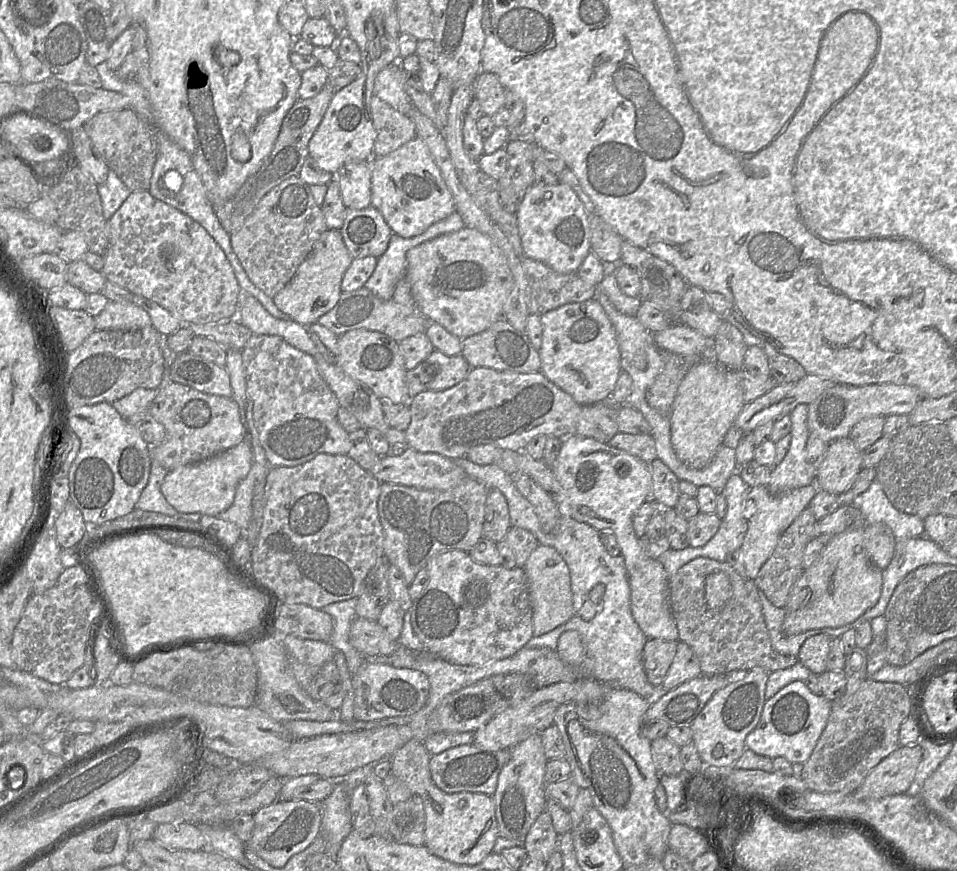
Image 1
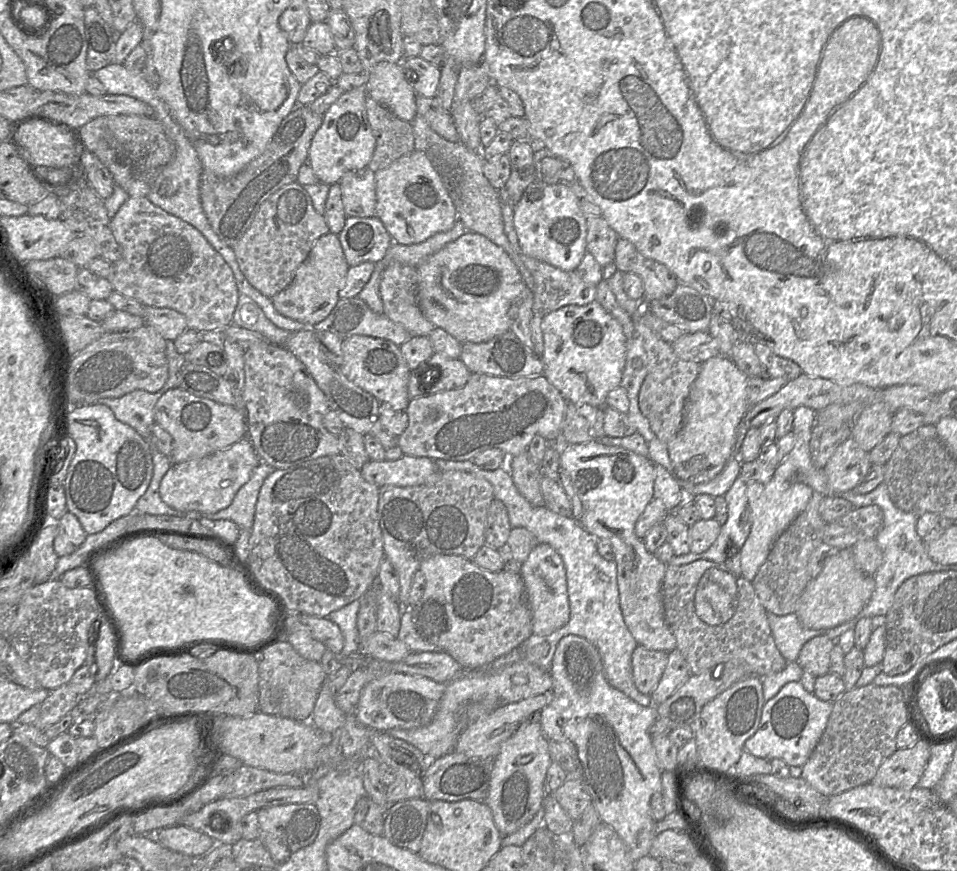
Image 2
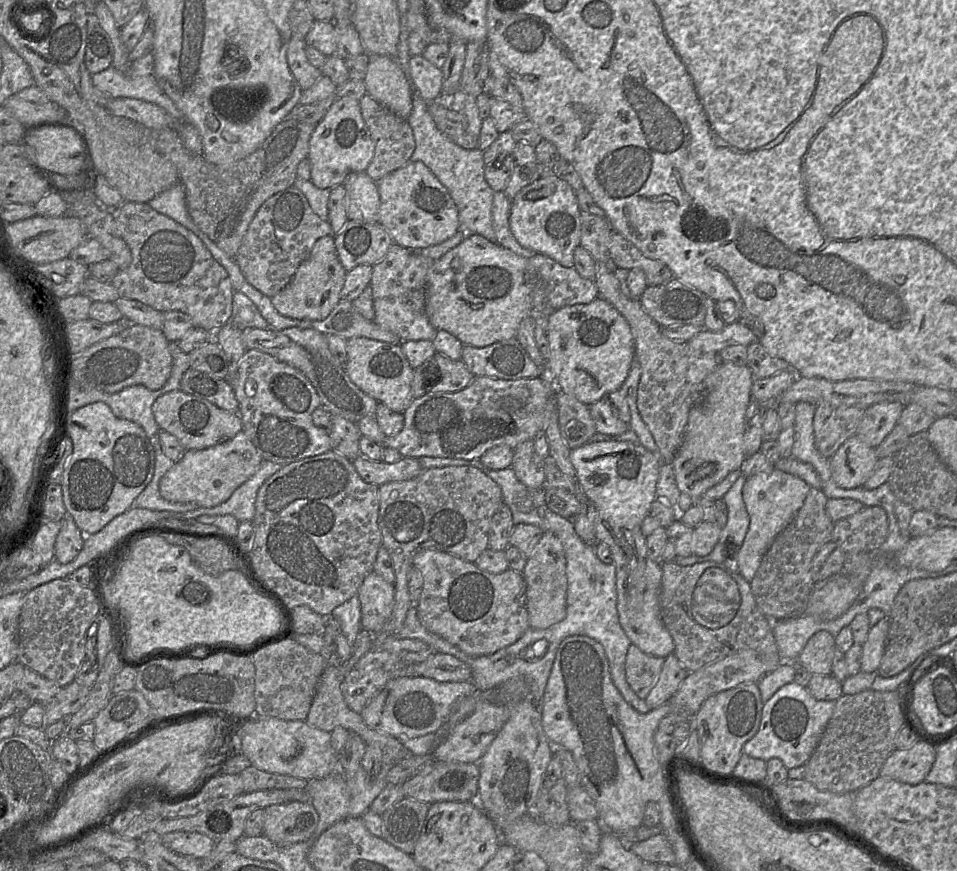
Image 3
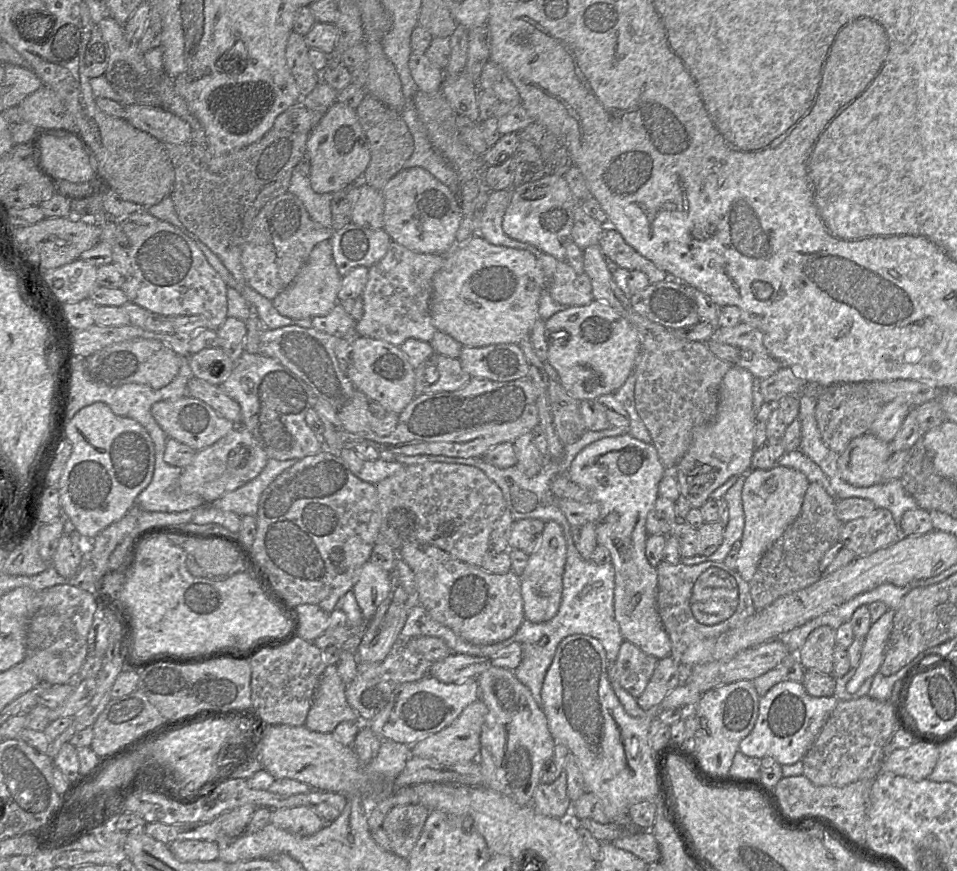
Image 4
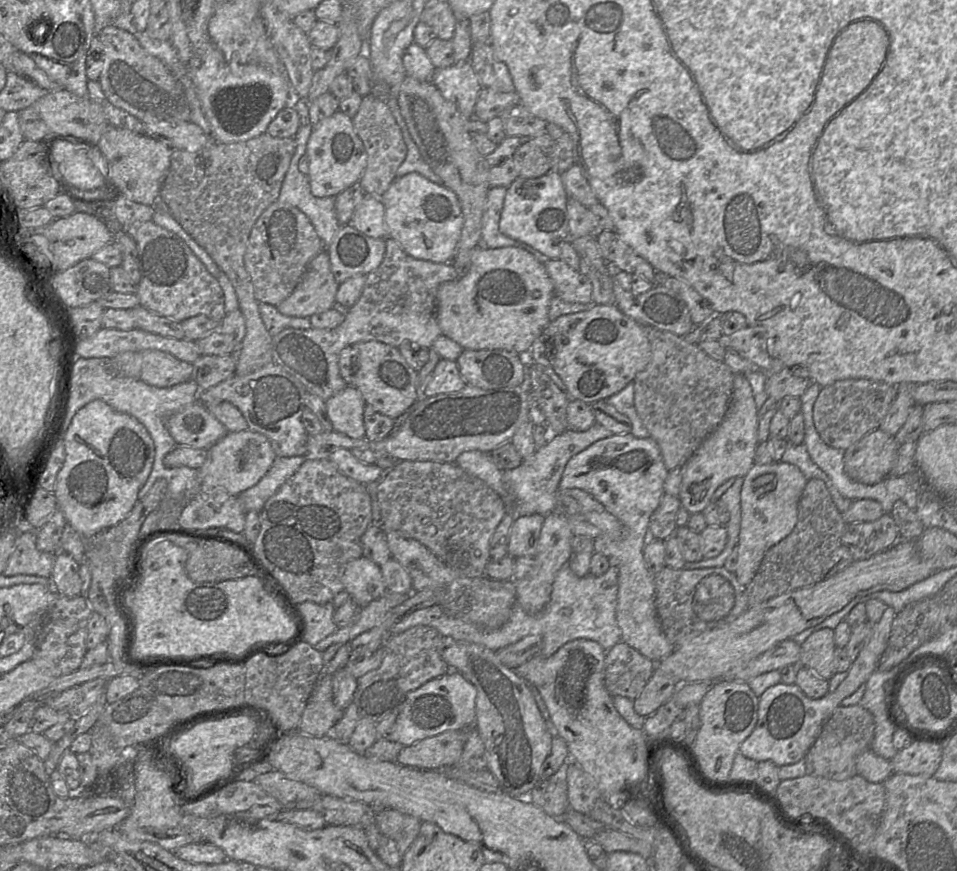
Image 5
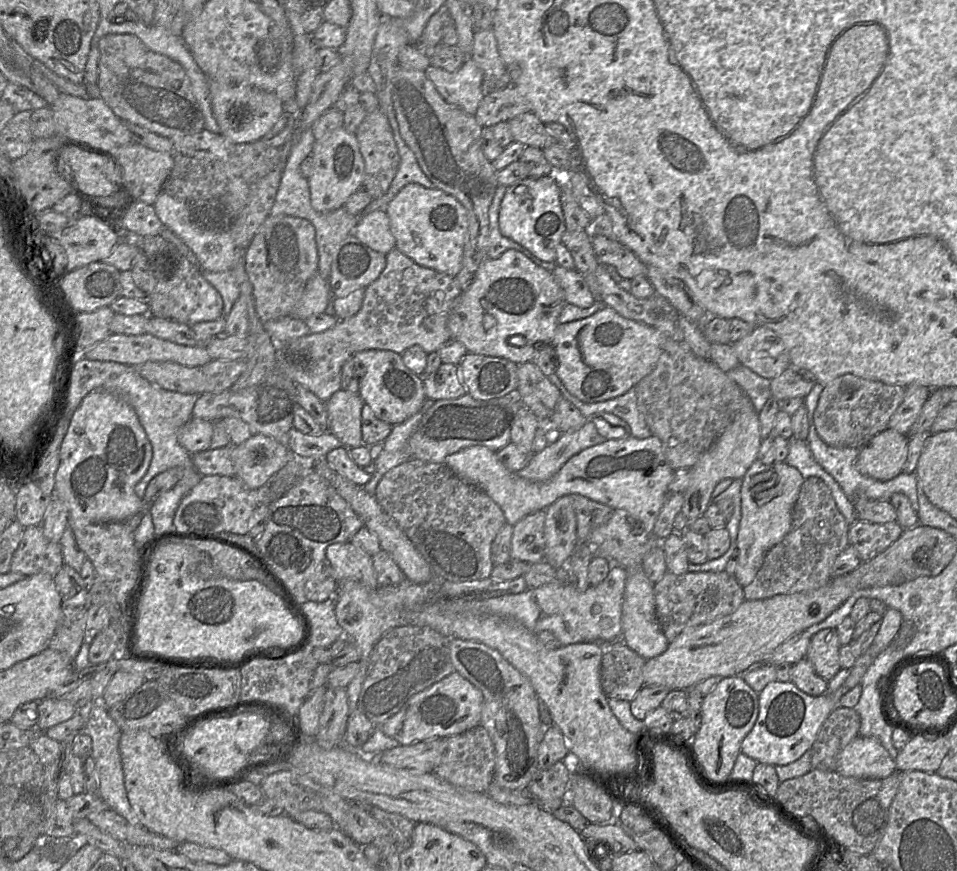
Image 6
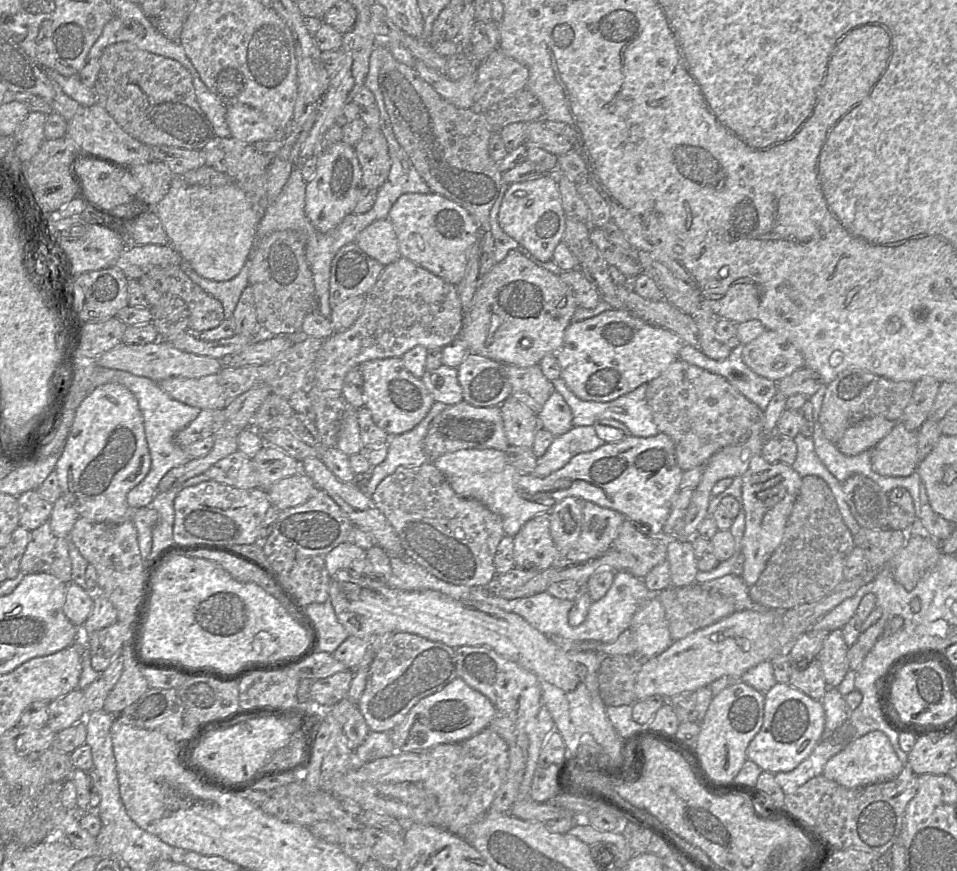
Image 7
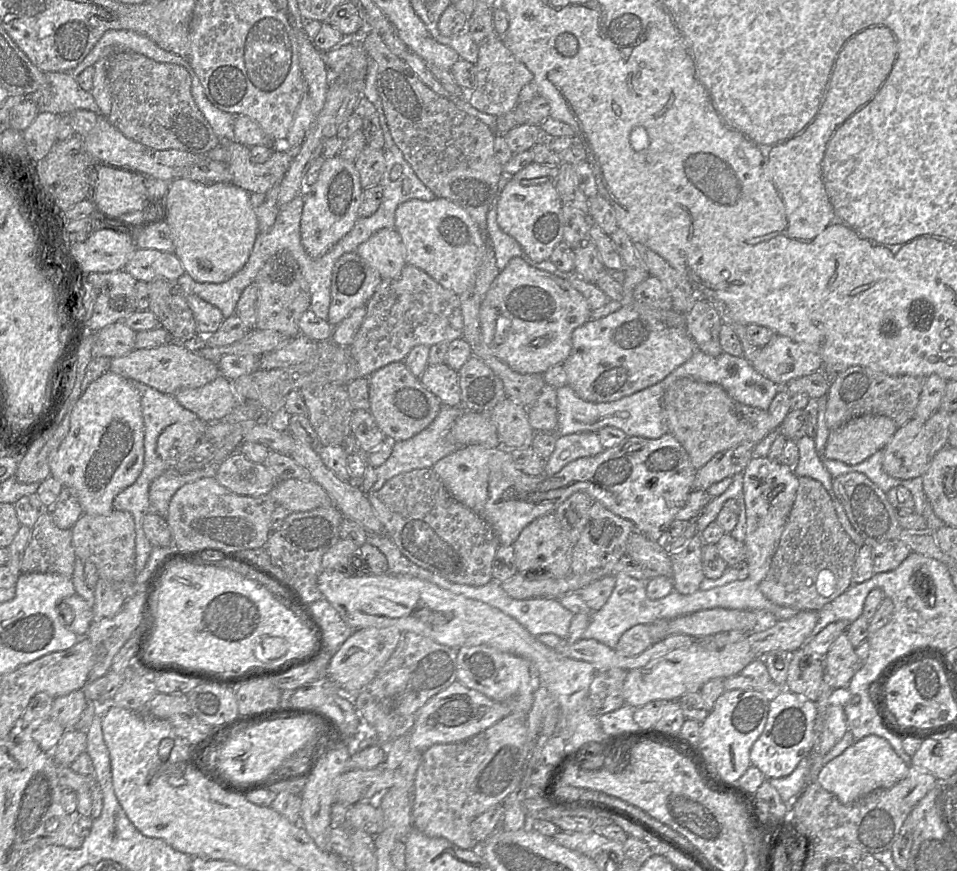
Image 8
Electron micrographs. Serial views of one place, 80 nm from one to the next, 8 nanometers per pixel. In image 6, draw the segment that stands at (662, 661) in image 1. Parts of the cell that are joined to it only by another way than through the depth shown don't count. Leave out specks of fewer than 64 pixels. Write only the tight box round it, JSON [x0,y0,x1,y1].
[601,639,646,702]

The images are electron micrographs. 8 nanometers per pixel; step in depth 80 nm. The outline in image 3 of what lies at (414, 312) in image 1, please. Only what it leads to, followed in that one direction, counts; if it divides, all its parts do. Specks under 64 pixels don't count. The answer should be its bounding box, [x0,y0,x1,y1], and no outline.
[311,299,402,344]

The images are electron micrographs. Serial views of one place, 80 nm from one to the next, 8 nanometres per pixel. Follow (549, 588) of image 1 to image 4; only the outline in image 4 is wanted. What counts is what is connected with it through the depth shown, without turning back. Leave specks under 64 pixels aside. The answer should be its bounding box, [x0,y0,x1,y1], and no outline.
[519,521,567,623]

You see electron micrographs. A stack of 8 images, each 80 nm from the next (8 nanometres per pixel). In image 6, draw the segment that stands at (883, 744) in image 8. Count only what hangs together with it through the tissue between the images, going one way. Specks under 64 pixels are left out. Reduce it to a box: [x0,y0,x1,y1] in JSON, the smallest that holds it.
[837,736,897,779]

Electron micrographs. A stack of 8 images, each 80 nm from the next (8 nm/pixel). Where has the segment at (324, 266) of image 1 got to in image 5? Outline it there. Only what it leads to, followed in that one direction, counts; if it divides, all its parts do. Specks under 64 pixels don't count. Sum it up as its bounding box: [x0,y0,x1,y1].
[276,249,338,318]

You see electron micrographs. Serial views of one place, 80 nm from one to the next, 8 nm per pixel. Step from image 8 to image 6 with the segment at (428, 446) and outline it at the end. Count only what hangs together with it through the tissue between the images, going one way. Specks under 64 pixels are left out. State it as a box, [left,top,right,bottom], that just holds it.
[362,397,436,495]

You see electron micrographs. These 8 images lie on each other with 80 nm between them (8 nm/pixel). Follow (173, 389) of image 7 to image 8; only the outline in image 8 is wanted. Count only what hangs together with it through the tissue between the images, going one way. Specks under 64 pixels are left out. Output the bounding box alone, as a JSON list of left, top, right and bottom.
[174,374,237,423]

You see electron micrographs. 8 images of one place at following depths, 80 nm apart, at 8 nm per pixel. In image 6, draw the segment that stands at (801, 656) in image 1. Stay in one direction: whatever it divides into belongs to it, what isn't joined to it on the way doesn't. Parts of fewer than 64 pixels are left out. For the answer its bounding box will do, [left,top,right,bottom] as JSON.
[806,628,841,681]

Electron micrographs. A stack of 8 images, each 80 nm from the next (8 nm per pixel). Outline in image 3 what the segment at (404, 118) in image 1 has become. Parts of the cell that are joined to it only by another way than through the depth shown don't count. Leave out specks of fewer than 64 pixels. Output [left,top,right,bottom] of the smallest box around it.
[359,94,415,182]

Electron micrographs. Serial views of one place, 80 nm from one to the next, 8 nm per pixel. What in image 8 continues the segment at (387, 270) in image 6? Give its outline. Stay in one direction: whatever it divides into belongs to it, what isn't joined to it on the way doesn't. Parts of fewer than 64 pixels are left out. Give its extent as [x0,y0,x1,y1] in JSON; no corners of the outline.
[341,264,463,378]

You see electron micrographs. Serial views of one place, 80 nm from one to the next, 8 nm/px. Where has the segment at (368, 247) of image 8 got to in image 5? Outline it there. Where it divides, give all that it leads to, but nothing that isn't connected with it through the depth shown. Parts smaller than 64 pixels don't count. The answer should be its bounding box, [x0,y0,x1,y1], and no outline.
[350,194,388,238]

